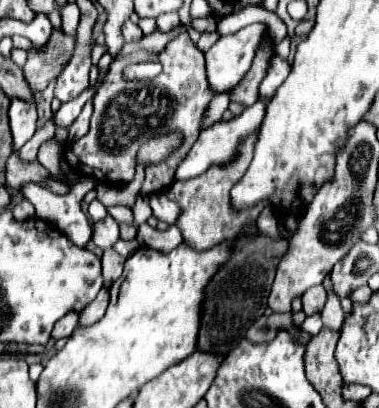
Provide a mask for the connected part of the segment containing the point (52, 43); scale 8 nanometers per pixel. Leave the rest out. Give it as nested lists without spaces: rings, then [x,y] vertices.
[[[54,30],[44,50],[32,50],[32,48],[28,50],[28,64],[24,66],[24,74],[34,92],[44,90],[50,80],[58,78],[68,58],[72,58],[74,44],[76,44],[74,36]]]

